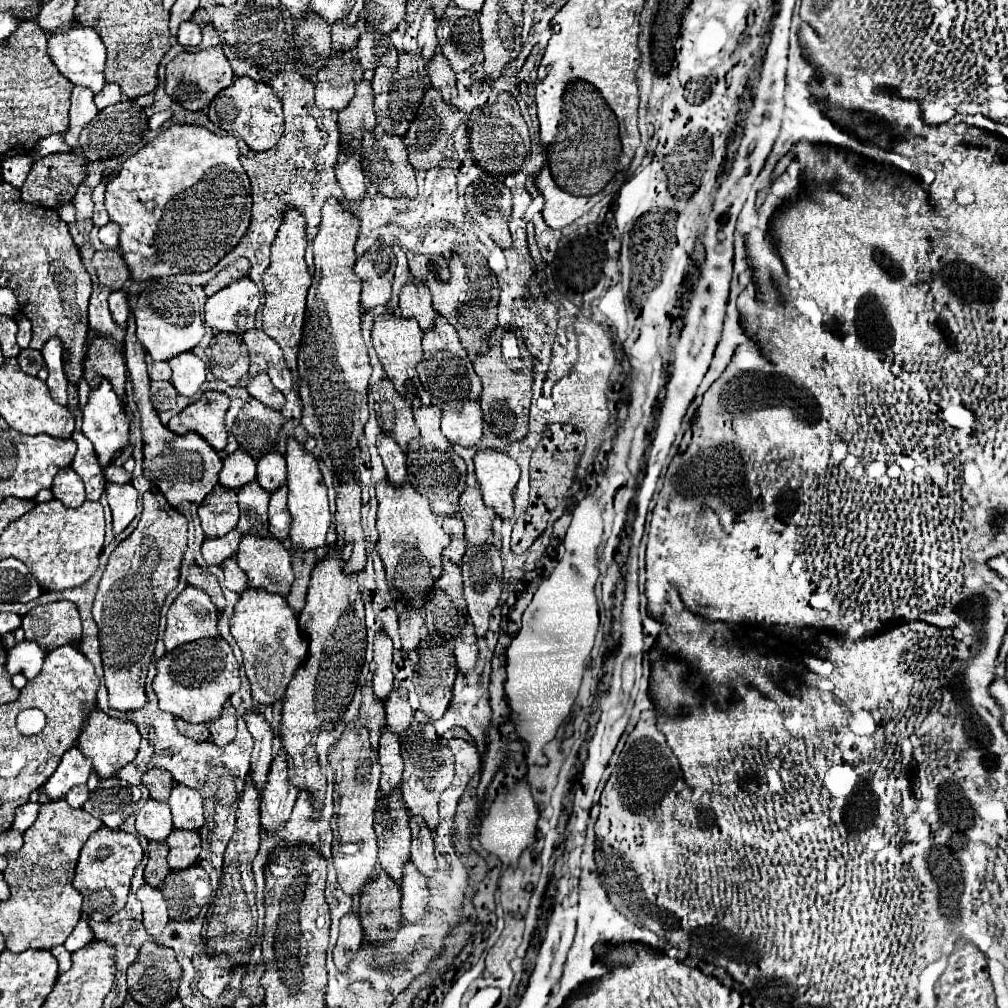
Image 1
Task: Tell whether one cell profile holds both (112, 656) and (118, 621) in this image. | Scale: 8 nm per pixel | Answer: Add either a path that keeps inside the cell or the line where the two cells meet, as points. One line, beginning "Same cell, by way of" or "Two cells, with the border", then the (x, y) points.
Same cell, by way of (117, 639)

